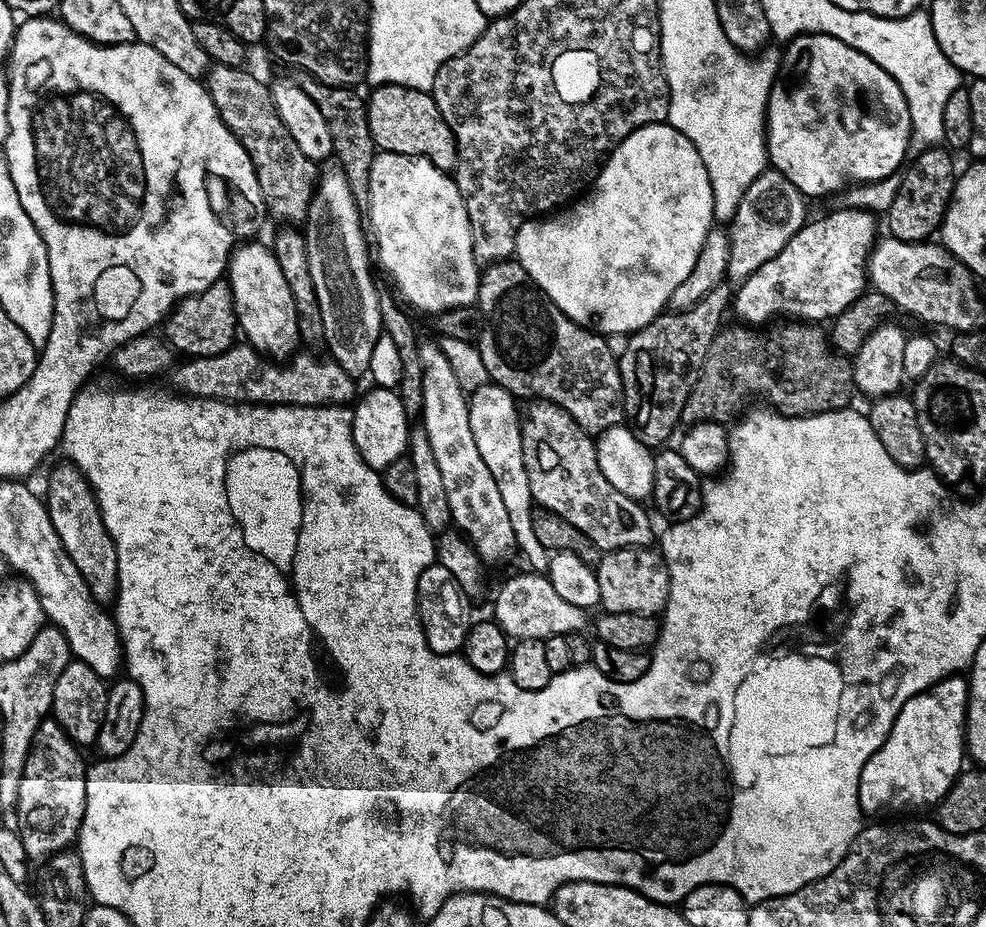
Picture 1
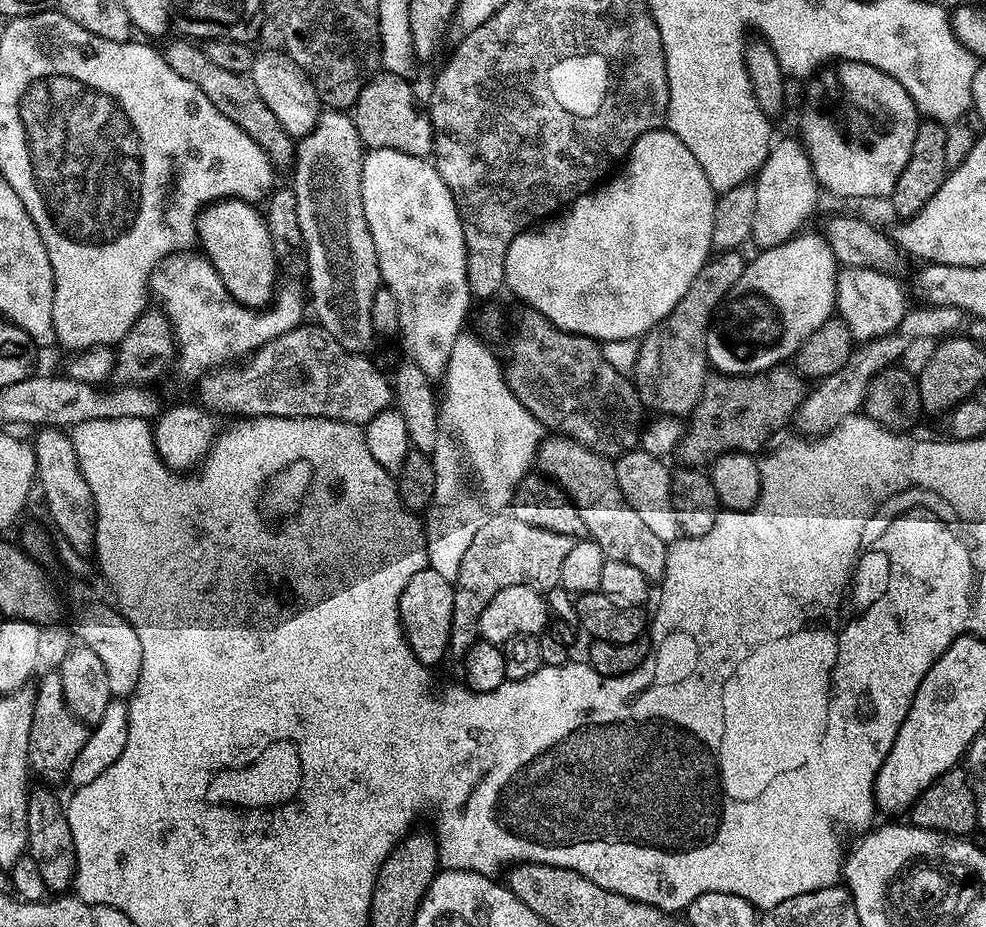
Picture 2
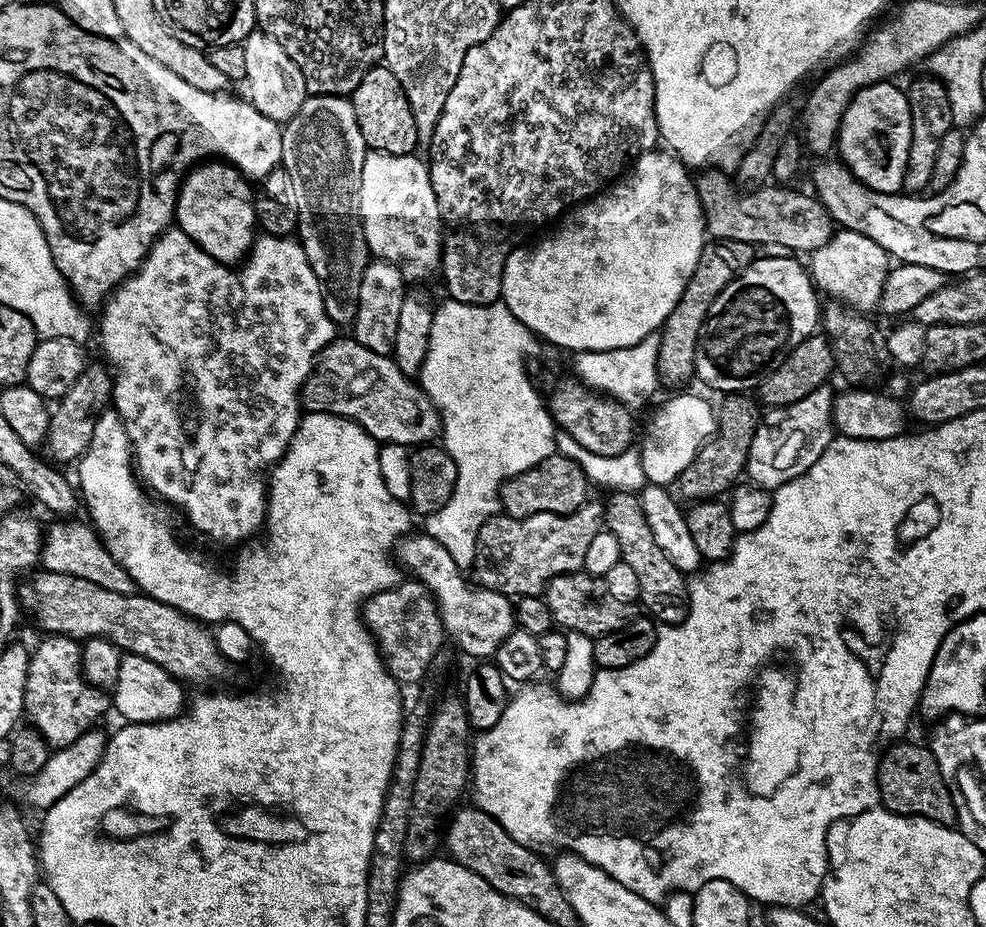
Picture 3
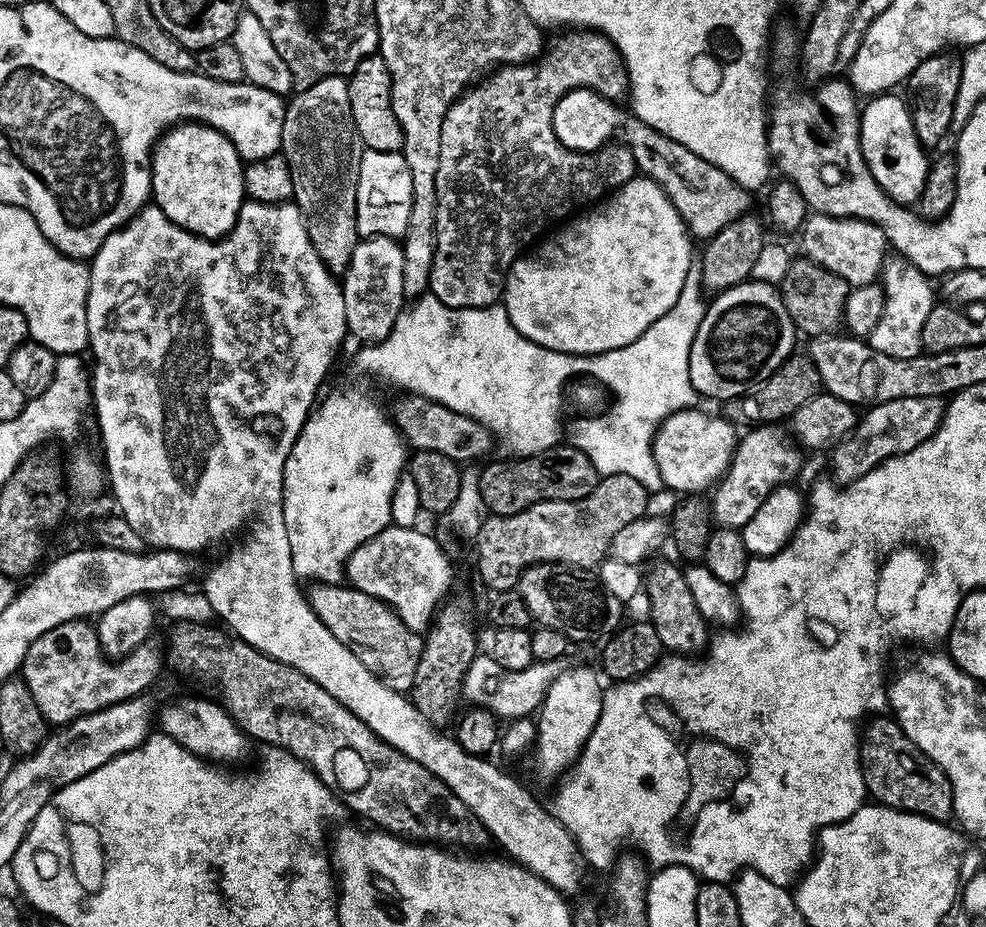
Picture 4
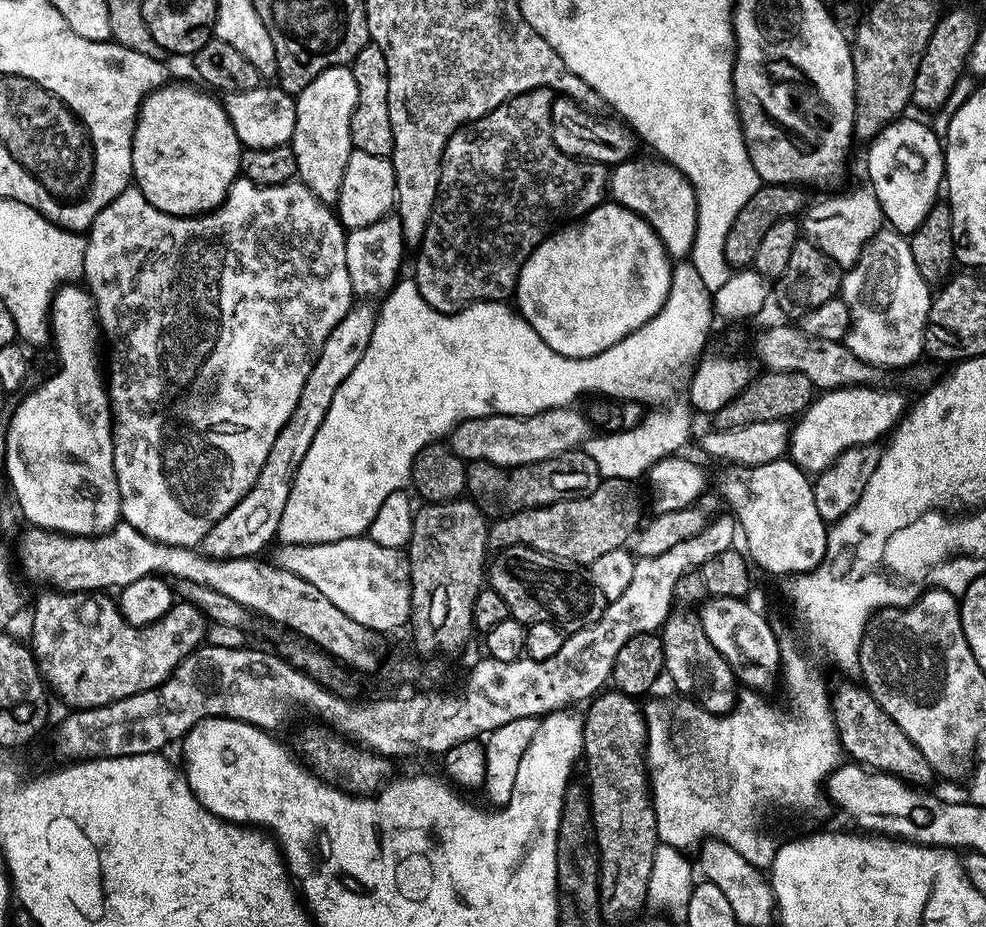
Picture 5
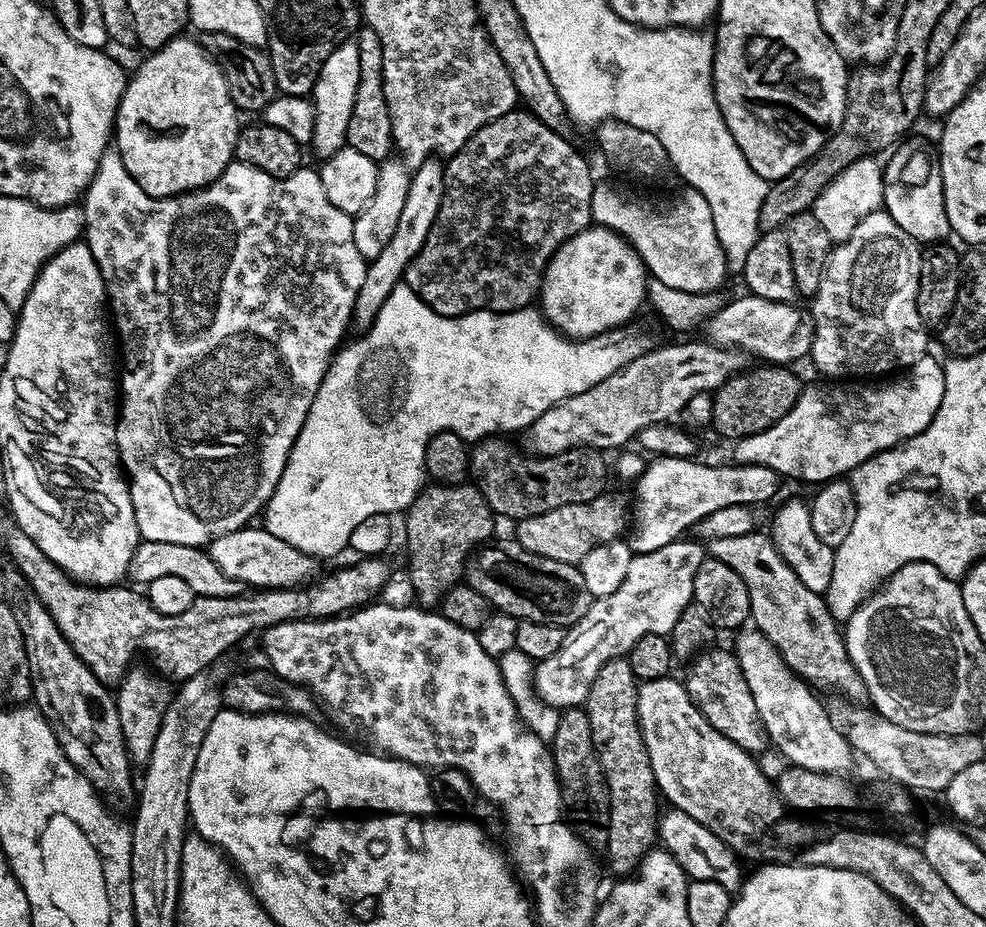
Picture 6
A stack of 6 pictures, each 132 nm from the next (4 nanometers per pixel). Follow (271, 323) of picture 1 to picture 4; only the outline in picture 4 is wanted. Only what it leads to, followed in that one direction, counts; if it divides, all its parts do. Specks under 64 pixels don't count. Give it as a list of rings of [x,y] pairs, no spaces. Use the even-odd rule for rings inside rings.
[[[181,122],[169,127],[156,142],[152,149],[152,195],[155,207],[170,218],[172,224],[194,233],[195,236],[205,236],[207,240],[218,240],[228,235],[236,225],[240,207],[246,203],[244,191],[244,166],[238,150],[230,142],[228,136],[223,136],[209,124]]]

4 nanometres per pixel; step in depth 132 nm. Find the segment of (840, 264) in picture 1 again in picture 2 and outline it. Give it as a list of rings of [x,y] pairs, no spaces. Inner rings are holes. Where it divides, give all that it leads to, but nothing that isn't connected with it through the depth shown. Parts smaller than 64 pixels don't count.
[[[808,232],[805,236],[796,234],[791,239],[785,241],[784,244],[775,245],[772,248],[766,248],[757,251],[756,257],[749,259],[744,265],[744,273],[742,278],[738,278],[738,282],[734,282],[734,286],[730,289],[724,300],[712,313],[712,318],[708,322],[706,330],[706,338],[704,339],[704,349],[706,350],[706,358],[713,373],[721,376],[753,376],[759,372],[765,372],[771,368],[783,365],[785,362],[791,361],[796,355],[798,346],[802,346],[802,342],[806,342],[806,338],[810,338],[810,334],[814,334],[814,330],[818,330],[818,326],[822,326],[822,322],[826,322],[828,317],[833,315],[836,307],[836,277],[838,275],[838,265],[834,254],[830,250],[830,246],[824,241],[823,235]]]

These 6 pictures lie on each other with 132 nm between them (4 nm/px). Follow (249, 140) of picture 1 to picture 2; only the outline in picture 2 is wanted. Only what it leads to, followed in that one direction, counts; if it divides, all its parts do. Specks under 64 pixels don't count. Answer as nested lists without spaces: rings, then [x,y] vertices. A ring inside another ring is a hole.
[[[188,38],[175,39],[162,48],[163,58],[170,70],[174,70],[174,74],[179,74],[181,78],[194,82],[194,86],[198,86],[198,90],[202,90],[202,94],[206,94],[206,98],[214,102],[219,112],[226,114],[226,118],[230,118],[234,126],[241,128],[265,152],[268,161],[277,169],[287,169],[294,160],[294,137],[282,130],[282,122],[278,122],[270,106],[262,102],[262,94],[258,94],[258,86],[254,86],[251,75],[234,70],[222,70],[214,66],[214,62],[206,58],[206,54],[202,54],[199,43]]]

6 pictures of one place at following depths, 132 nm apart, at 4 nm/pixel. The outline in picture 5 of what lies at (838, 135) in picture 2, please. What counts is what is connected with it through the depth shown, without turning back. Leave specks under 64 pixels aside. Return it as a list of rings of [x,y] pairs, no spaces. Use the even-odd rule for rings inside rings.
[[[908,119],[888,124],[867,145],[867,183],[882,206],[885,221],[901,234],[914,233],[922,226],[946,180],[941,137],[939,140],[922,121]]]

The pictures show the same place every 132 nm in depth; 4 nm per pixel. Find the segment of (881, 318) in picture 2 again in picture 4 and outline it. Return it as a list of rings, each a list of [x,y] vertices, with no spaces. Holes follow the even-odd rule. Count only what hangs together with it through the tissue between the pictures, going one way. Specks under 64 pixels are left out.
[[[809,215],[798,239],[804,243],[803,255],[826,270],[838,274],[850,286],[871,284],[881,275],[890,245],[884,231],[865,220],[837,216]]]

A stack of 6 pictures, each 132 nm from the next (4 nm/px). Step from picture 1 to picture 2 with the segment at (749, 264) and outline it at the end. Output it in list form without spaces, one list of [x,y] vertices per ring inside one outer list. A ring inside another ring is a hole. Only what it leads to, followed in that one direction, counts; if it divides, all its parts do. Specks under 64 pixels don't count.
[[[780,137],[769,147],[768,155],[757,169],[753,181],[755,208],[750,240],[763,250],[784,244],[794,236],[804,220],[813,212],[820,187],[813,174],[812,164],[797,137]]]

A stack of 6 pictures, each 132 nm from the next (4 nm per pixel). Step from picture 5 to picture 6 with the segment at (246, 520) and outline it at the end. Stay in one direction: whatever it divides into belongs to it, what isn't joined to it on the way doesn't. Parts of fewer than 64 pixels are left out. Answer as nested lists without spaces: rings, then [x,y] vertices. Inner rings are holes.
[[[430,158],[422,162],[422,166],[416,168],[410,175],[410,190],[406,190],[406,203],[402,205],[402,214],[398,218],[398,226],[394,229],[394,235],[378,258],[374,258],[369,264],[366,274],[362,278],[362,286],[358,290],[358,298],[352,307],[351,323],[367,328],[374,322],[378,310],[390,296],[390,290],[404,279],[404,271],[410,266],[410,262],[426,246],[426,238],[434,226],[434,218],[438,218],[438,206],[442,206],[444,197],[444,164],[439,159]]]

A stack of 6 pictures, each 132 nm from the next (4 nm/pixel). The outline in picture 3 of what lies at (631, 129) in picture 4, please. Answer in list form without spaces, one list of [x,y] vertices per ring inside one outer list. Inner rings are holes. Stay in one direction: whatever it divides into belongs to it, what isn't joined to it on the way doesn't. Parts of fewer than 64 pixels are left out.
[[[724,170],[701,171],[694,183],[698,202],[704,211],[704,227],[712,240],[737,240],[753,246],[778,243],[788,246],[793,254],[811,254],[826,246],[828,239],[834,235],[832,215],[815,195],[791,192],[793,189],[788,186],[741,190]]]

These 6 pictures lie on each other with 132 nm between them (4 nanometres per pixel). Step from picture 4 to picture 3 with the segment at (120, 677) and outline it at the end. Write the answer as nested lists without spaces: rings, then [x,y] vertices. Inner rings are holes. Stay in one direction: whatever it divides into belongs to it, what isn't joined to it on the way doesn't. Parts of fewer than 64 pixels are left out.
[[[71,636],[43,637],[45,640],[31,649],[24,691],[24,716],[37,728],[49,749],[70,746],[82,733],[89,731],[99,716],[110,712],[110,696],[105,689],[90,686],[80,669],[81,641]]]

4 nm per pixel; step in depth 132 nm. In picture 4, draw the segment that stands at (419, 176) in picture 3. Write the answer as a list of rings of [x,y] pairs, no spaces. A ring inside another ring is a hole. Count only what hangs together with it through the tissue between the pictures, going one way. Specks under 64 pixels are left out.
[[[369,148],[360,158],[358,198],[356,199],[357,237],[403,237],[410,222],[410,208],[414,198],[414,182],[410,182],[410,166],[400,152],[383,152]]]

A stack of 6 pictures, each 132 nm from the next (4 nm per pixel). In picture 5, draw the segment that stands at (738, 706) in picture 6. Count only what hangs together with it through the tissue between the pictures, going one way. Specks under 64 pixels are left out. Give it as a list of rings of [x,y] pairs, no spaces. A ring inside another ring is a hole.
[[[673,610],[668,613],[668,619],[664,621],[662,629],[664,642],[664,671],[667,679],[672,679],[672,684],[684,696],[693,696],[695,703],[701,709],[715,716],[727,716],[736,707],[738,695],[738,683],[735,674],[726,658],[714,648],[714,643],[706,638],[699,615],[692,610]]]

